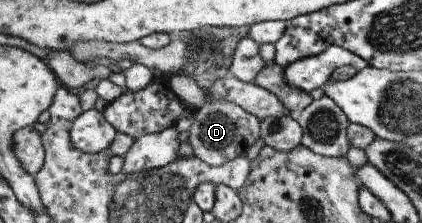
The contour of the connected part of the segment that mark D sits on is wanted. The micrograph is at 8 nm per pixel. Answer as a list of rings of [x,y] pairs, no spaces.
[[[211,100],[196,114],[187,141],[193,145],[195,156],[211,166],[223,166],[226,162],[241,156],[248,147],[258,142],[258,138],[261,138],[261,122],[260,118],[246,112],[236,102]]]

